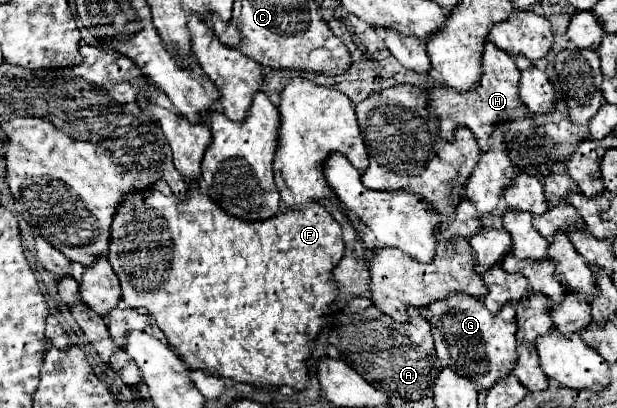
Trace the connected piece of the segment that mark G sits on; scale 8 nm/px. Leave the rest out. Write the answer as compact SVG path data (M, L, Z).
M453 294L447 300L435 302L427 310L431 312L435 350L443 366L471 380L481 390L493 388L499 380L513 372L517 352L517 324L513 304L505 304L499 314L491 314L479 298Z

